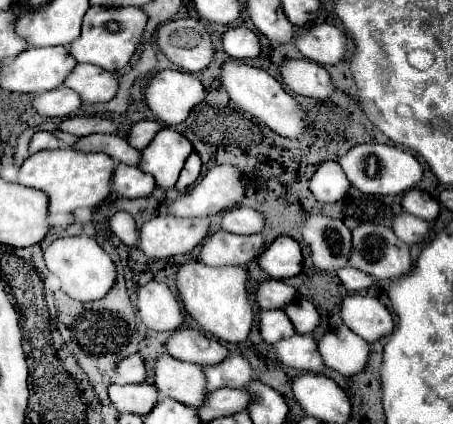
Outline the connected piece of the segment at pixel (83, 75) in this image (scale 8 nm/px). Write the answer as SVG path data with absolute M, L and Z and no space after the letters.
M80 63L64 79L64 87L76 91L84 103L106 103L118 93L118 75Z

